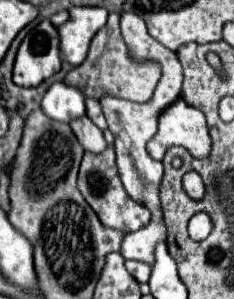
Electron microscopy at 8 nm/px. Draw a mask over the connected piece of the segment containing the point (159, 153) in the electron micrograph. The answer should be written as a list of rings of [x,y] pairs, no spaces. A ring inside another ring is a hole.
[[[183,99],[175,101],[161,113],[159,129],[147,143],[148,152],[162,160],[173,145],[183,145],[193,157],[209,155],[209,131],[201,111],[187,105]]]

